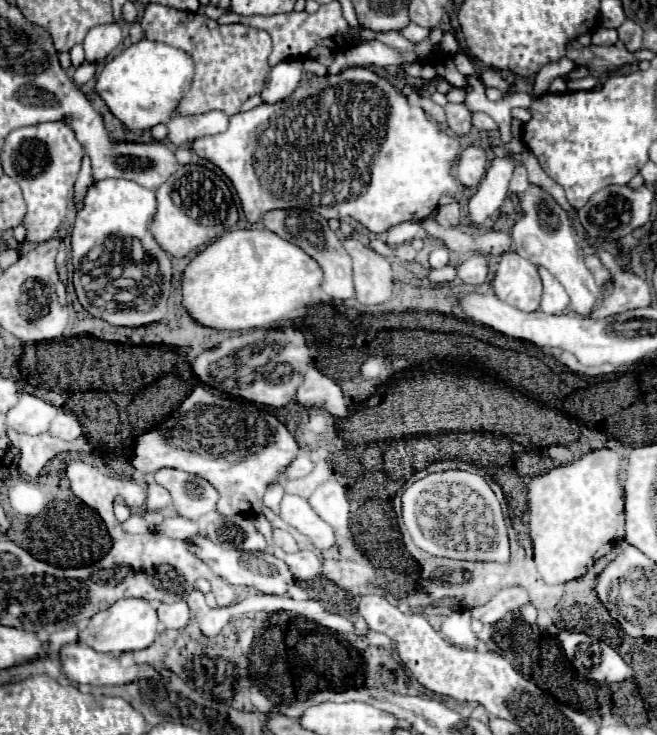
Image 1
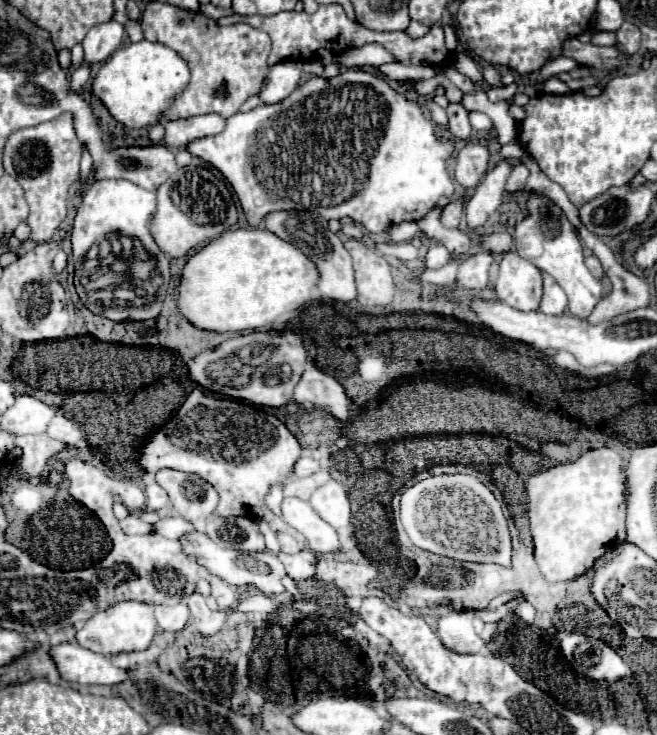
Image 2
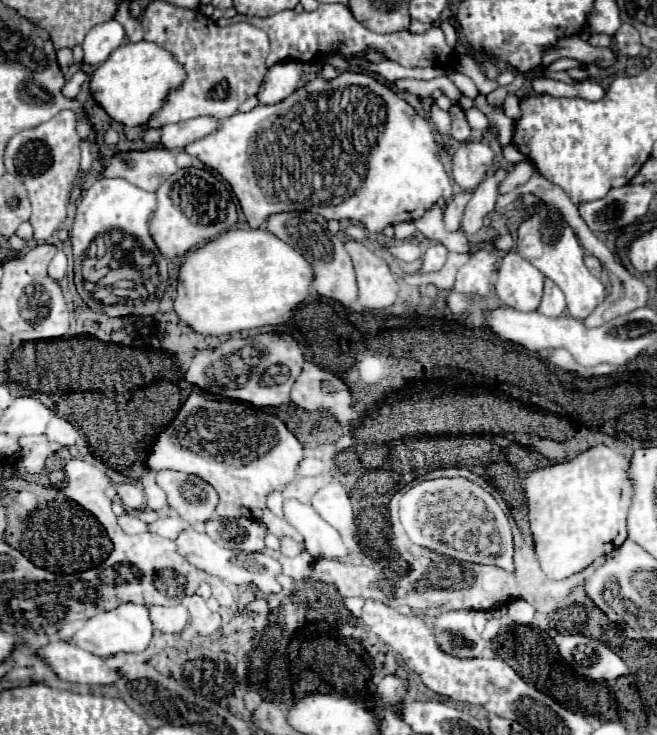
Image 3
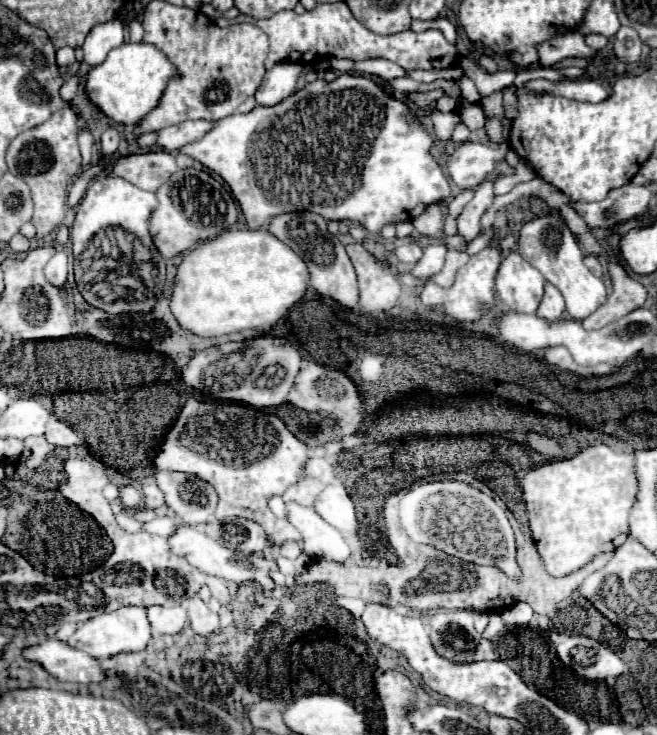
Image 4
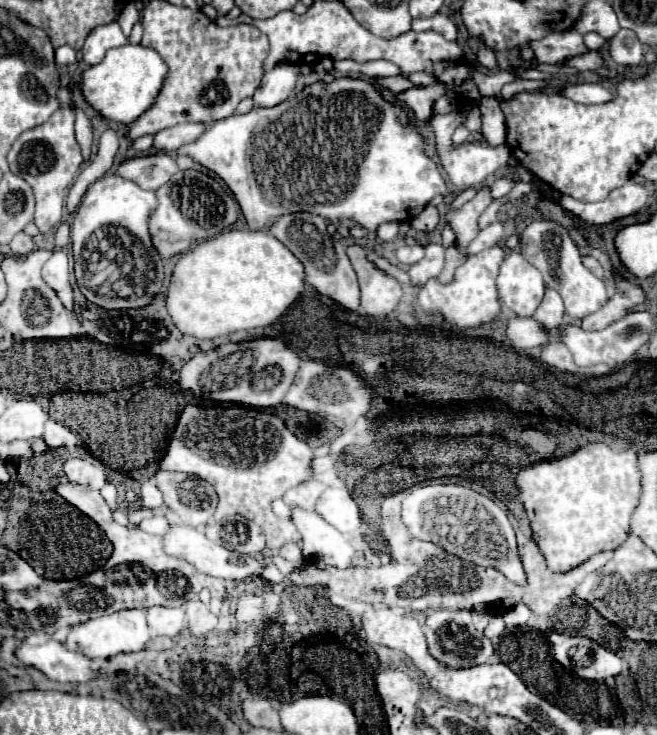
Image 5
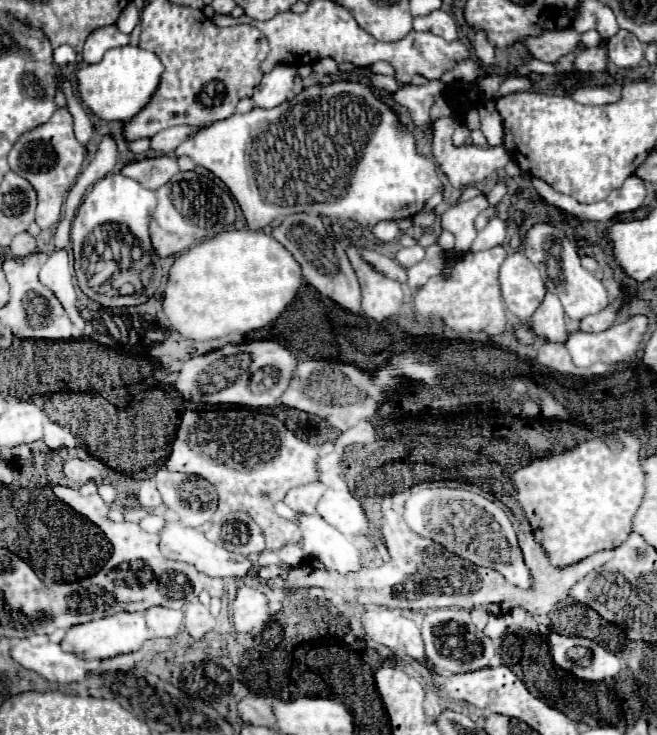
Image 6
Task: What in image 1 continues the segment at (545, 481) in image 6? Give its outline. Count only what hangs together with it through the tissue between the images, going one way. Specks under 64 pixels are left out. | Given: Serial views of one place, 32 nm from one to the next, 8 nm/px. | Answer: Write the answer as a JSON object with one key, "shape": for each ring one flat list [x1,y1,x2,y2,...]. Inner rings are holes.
{"shape":[[588,452,576,462,558,466,528,484,528,518,534,562,548,584,584,576,598,558,624,538,624,500,618,484,620,456]]}

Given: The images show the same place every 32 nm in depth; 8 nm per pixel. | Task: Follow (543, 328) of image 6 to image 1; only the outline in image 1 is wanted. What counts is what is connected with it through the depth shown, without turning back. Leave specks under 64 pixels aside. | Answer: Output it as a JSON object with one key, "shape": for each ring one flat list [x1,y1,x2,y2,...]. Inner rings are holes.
{"shape":[[538,268,542,284,544,284,544,292,542,292,542,304,540,310,546,314,560,314,564,308,568,308,570,298,564,290,564,286,546,270,546,268]]}

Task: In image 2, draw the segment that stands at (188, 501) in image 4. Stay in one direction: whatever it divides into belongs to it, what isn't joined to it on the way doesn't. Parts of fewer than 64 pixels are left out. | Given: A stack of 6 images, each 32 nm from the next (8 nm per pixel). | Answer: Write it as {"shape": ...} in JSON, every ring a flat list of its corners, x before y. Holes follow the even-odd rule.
{"shape":[[164,468,156,472,156,482,168,492,176,512,190,522,196,522,216,510,218,492,196,474]]}

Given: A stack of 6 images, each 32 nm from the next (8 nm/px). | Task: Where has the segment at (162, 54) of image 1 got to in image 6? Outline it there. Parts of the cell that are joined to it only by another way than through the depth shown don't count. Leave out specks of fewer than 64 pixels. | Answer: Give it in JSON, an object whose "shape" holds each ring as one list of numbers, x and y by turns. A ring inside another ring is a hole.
{"shape":[[130,44,112,48,104,54,102,62,90,64,78,72,80,98,96,116,104,120,130,122,154,96,162,72,164,72,164,64,150,50]]}

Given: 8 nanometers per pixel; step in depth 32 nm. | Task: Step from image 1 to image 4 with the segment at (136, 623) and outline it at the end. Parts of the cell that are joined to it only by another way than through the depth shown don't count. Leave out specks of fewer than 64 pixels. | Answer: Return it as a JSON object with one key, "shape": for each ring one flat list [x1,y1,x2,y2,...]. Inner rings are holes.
{"shape":[[122,606,114,612,100,614,90,618,82,628,78,628,68,640,74,648,84,648,90,656,96,658,110,658,118,652,140,652,148,646,152,634,150,634,150,622,146,616,146,608,142,606]]}

